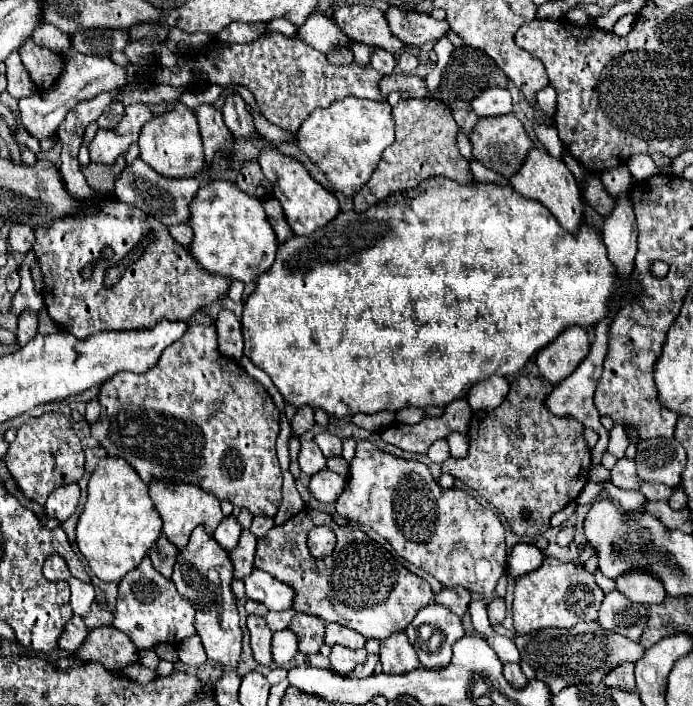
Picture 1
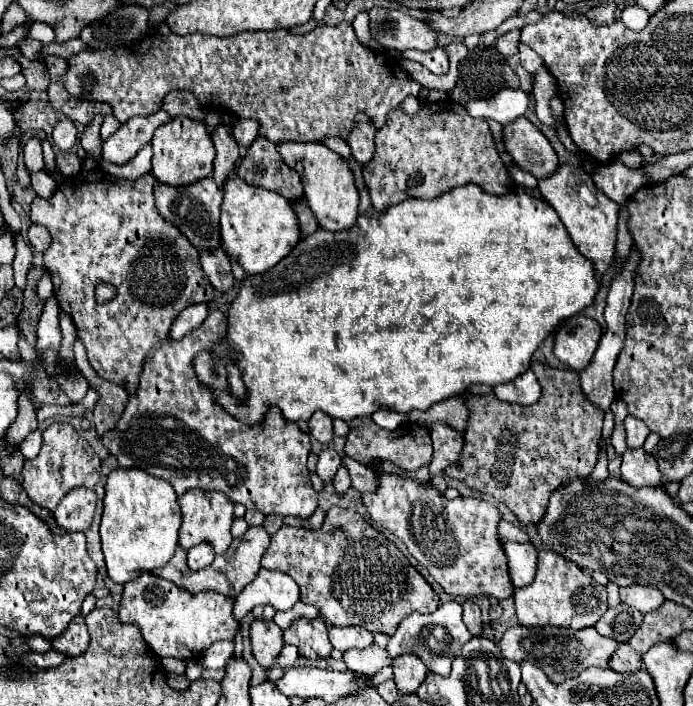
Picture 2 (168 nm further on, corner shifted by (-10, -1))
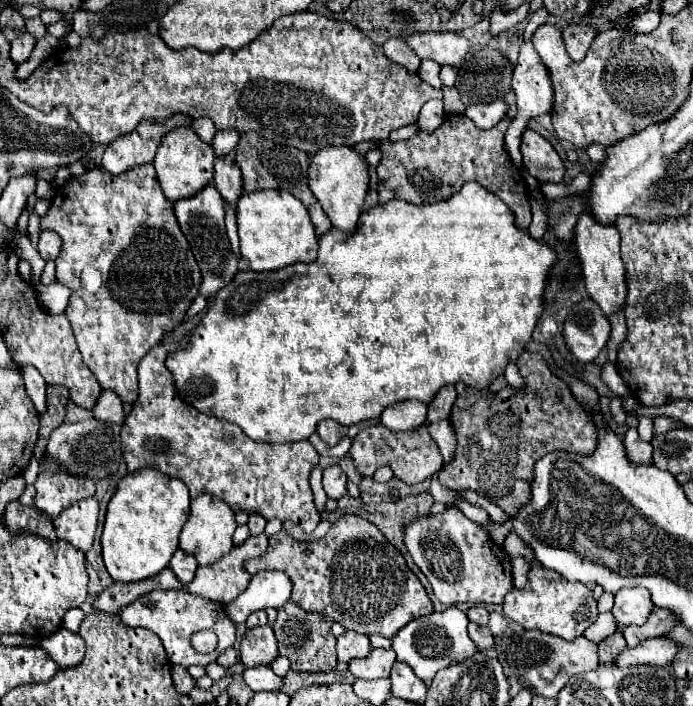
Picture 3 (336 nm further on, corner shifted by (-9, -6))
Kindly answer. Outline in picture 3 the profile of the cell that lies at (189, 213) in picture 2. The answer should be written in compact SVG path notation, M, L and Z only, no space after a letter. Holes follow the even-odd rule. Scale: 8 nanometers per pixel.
M207 184L199 194L179 200L175 202L175 216L179 220L179 226L185 234L185 238L189 240L193 252L195 252L195 260L201 268L203 274L203 282L201 282L201 294L205 298L213 296L217 290L221 290L223 286L227 286L237 270L239 270L239 258L233 254L231 250L231 242L227 238L225 232L225 210L223 210L223 198L219 194L219 190L215 188L215 184Z

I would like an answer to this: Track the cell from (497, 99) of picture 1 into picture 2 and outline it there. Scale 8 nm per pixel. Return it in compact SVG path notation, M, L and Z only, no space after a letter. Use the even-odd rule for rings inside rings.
M502 89L492 99L472 99L466 103L466 111L478 119L494 119L502 125L524 115L528 107L528 95L518 89Z

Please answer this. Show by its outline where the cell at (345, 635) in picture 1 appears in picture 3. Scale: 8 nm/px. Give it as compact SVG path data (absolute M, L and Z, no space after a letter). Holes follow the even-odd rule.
M345 632L337 638L337 658L341 662L351 662L355 658L365 658L371 652L369 638L357 632Z

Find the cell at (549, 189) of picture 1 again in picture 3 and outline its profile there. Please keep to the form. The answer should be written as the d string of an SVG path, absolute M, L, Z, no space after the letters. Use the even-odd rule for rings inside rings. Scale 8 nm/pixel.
M583 214L579 218L579 224L575 228L575 246L583 264L583 282L587 288L587 294L595 298L595 302L601 306L601 310L607 316L613 316L615 312L625 308L627 300L627 278L625 278L625 266L619 256L619 234L615 226L603 226L595 222L591 214Z

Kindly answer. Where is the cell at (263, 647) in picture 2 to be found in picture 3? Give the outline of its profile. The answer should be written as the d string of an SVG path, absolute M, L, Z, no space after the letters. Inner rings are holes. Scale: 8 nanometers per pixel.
M267 624L247 630L241 640L239 652L245 666L269 666L277 658L277 640L273 628Z

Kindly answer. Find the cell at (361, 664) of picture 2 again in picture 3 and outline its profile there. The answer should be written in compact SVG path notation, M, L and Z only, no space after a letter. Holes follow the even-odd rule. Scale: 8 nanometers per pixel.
M373 648L371 654L363 660L353 660L349 664L349 670L353 676L363 678L363 680L375 680L375 678L389 678L391 666L395 662L395 652L393 650L381 650Z

